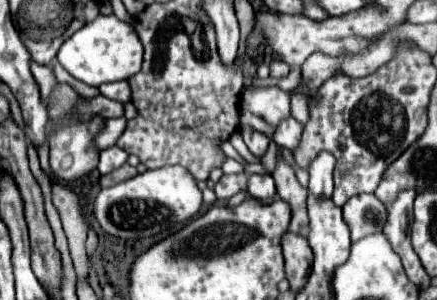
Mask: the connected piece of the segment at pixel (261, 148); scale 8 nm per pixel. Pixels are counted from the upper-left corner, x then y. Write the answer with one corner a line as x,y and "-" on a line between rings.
241,125
241,133
243,133
243,141
249,147
249,151
253,155
257,155
257,157
263,157
265,151
267,151
267,145
269,145
269,137
259,133
259,131
255,131
249,125

